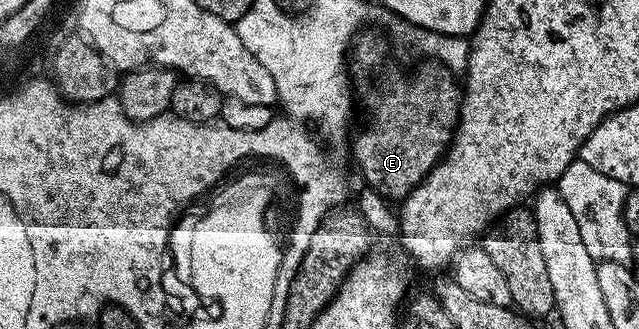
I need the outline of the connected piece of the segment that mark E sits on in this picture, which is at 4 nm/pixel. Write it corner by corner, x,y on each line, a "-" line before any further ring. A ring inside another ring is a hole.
363,31
356,36
353,48
349,53
349,81
353,86
356,98
363,100
363,109
367,112
367,122
363,130
355,137
351,149
355,152
355,161
359,164
362,180
371,186
380,197
386,199
402,199
408,197
433,171
437,162
443,160
451,141
455,137
455,129
459,125
459,103
461,85
456,74
434,59
424,60
408,77
395,73
391,66
391,57
387,54
386,36
378,37
375,33

